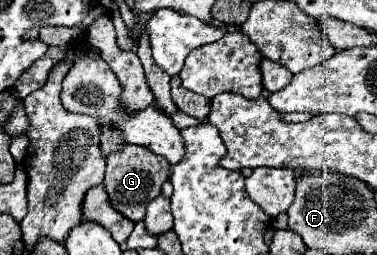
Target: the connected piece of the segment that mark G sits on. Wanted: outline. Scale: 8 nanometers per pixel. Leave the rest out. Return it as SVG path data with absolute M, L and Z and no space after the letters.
M123 144L121 150L113 152L107 158L107 174L105 174L105 188L113 202L113 206L133 222L143 220L147 204L161 194L161 184L169 180L169 162L165 158L149 152L145 146L137 144Z

